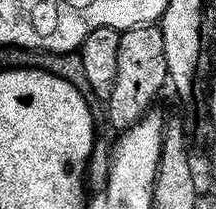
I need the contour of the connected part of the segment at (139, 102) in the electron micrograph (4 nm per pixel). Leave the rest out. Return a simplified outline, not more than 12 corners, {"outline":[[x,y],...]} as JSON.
{"outline":[[158,25],[120,33],[105,99],[115,132],[128,130],[168,85]]}

